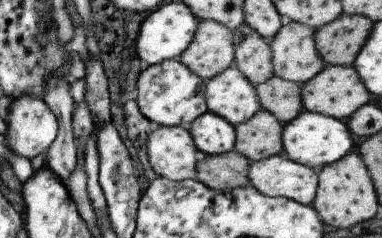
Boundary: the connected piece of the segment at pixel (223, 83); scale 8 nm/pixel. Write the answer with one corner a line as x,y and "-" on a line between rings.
236,65
206,82
206,100
209,112
227,118
236,127
262,109
257,87

